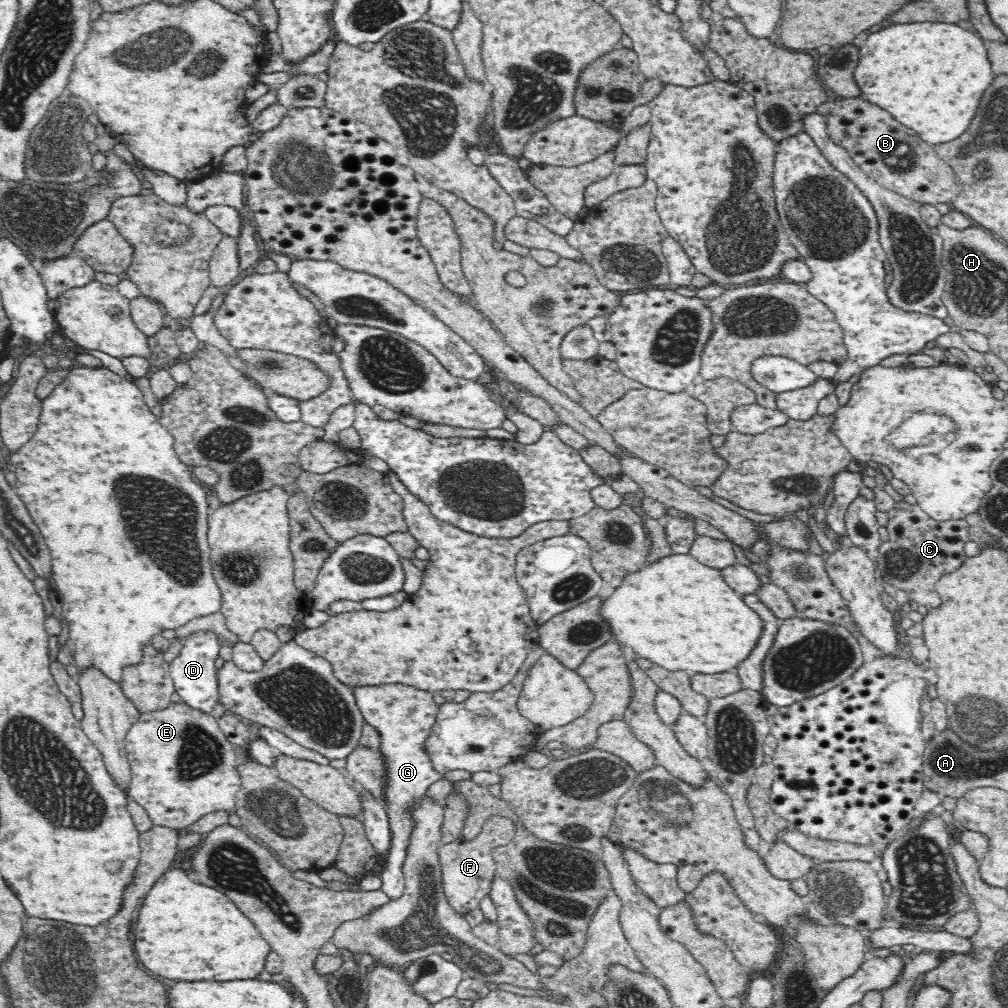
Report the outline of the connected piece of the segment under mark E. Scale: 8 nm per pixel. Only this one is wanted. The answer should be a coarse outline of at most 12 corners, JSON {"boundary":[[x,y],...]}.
{"boundary":[[181,702],[125,736],[129,796],[179,831],[235,810],[240,751]]}

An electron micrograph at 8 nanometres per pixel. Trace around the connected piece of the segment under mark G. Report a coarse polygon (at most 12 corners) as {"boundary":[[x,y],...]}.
{"boundary":[[415,686],[353,690],[387,760],[381,889],[404,894],[408,806],[443,776],[424,751],[439,705]]}

